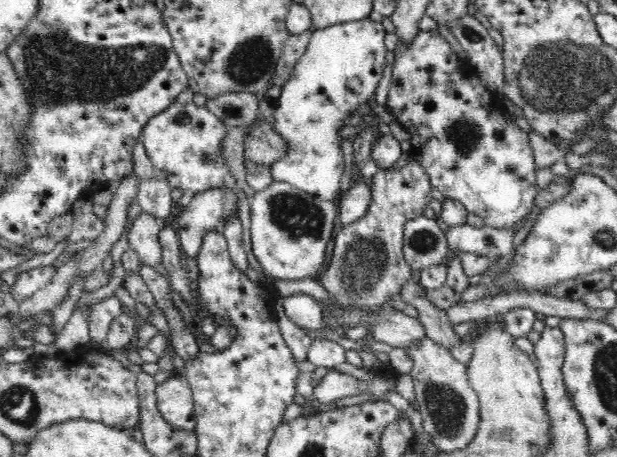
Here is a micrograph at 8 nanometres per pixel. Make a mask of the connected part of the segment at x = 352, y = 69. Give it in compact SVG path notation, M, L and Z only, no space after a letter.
M370 18L339 23L326 29L312 29L311 42L306 53L299 59L289 81L282 86L280 98L270 101L274 109L274 130L283 136L290 146L288 155L282 161L269 166L273 181L290 183L313 197L331 203L338 202L339 183L345 162L342 140L337 131L343 126L343 120L353 115L359 105L375 98L376 88L387 65L387 49L384 43L386 33L382 23L375 23Z

